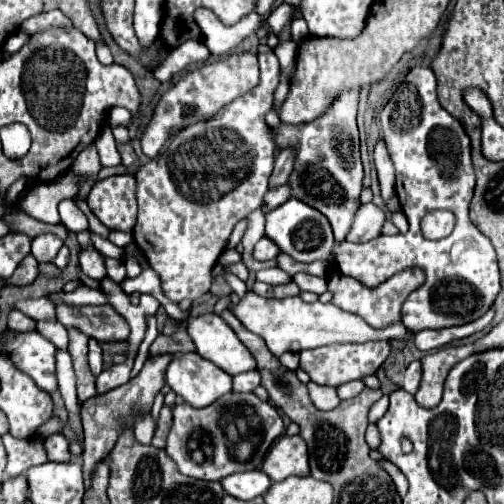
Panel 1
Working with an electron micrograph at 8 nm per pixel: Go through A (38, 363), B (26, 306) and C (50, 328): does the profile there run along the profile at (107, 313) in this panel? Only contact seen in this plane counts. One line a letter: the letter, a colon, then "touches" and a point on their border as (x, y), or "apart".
A: apart
B: touches (55, 310)
C: touches (62, 324)

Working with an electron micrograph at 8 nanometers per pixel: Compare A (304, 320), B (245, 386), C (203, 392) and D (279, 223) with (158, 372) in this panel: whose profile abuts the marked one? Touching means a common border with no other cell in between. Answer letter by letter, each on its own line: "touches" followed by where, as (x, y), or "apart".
A: apart
B: apart
C: touches (167, 369)
D: apart

